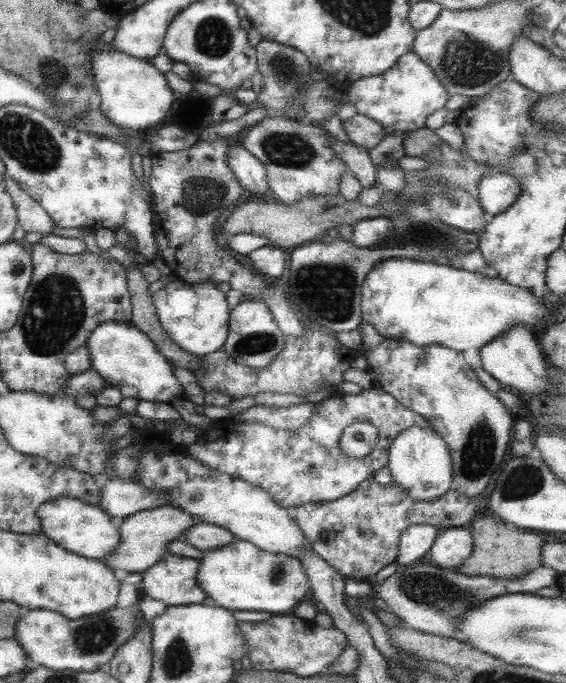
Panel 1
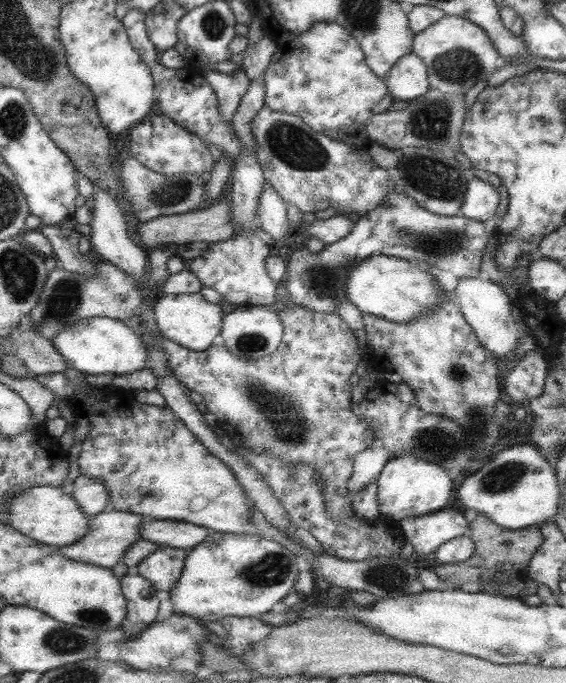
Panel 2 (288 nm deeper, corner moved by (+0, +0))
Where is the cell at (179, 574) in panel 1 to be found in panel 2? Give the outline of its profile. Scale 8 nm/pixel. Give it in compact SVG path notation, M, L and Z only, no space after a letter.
M157 548L137 564L137 574L145 578L157 592L171 592L177 578L181 576L187 550L177 548Z

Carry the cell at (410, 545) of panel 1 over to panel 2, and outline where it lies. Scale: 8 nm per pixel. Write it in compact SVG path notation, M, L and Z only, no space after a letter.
M439 510L429 516L403 518L397 524L405 542L413 546L413 552L425 556L443 546L443 542L465 536L469 530L469 522L465 522L463 514L455 510Z

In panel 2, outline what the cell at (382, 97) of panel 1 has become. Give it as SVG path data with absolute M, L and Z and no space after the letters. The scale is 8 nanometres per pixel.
M407 54L383 78L393 102L413 102L429 90L427 66L415 54Z

